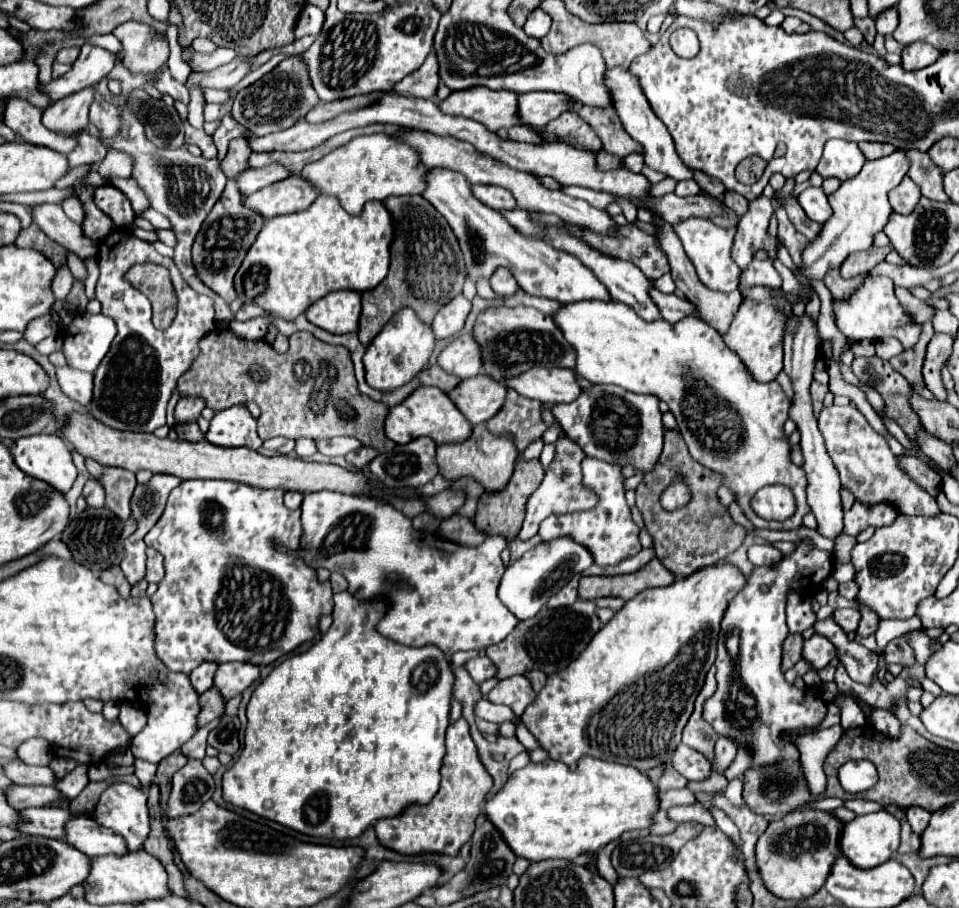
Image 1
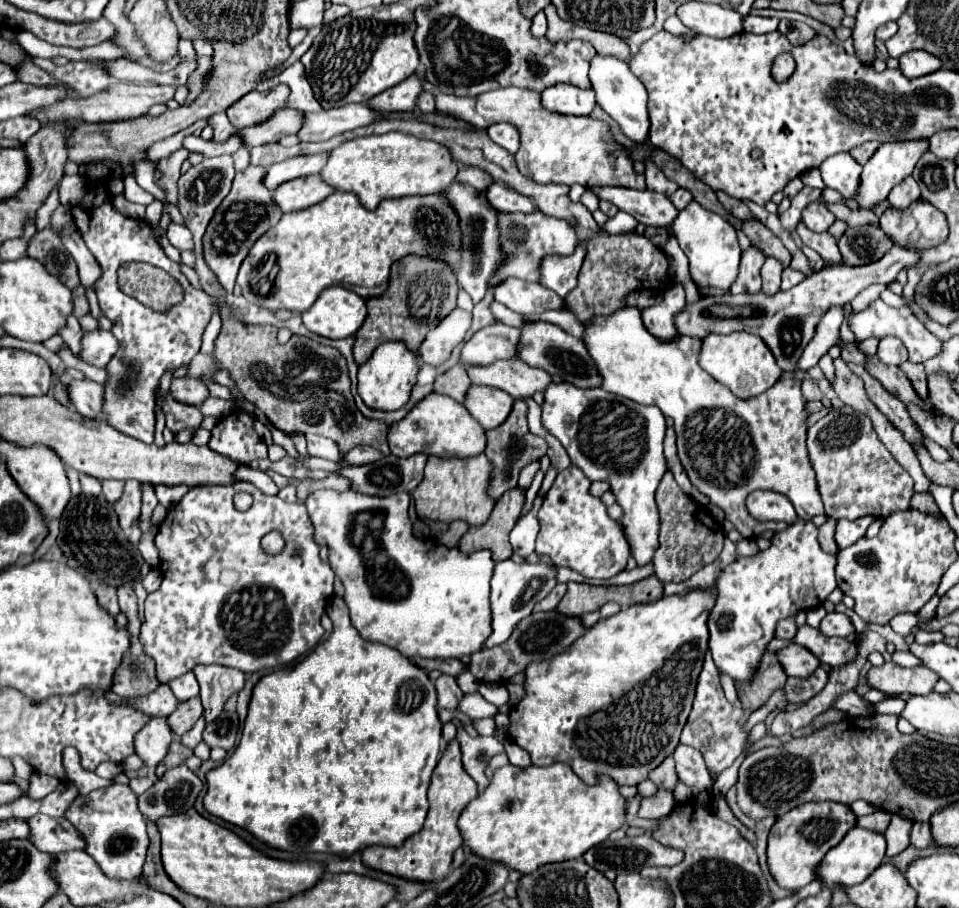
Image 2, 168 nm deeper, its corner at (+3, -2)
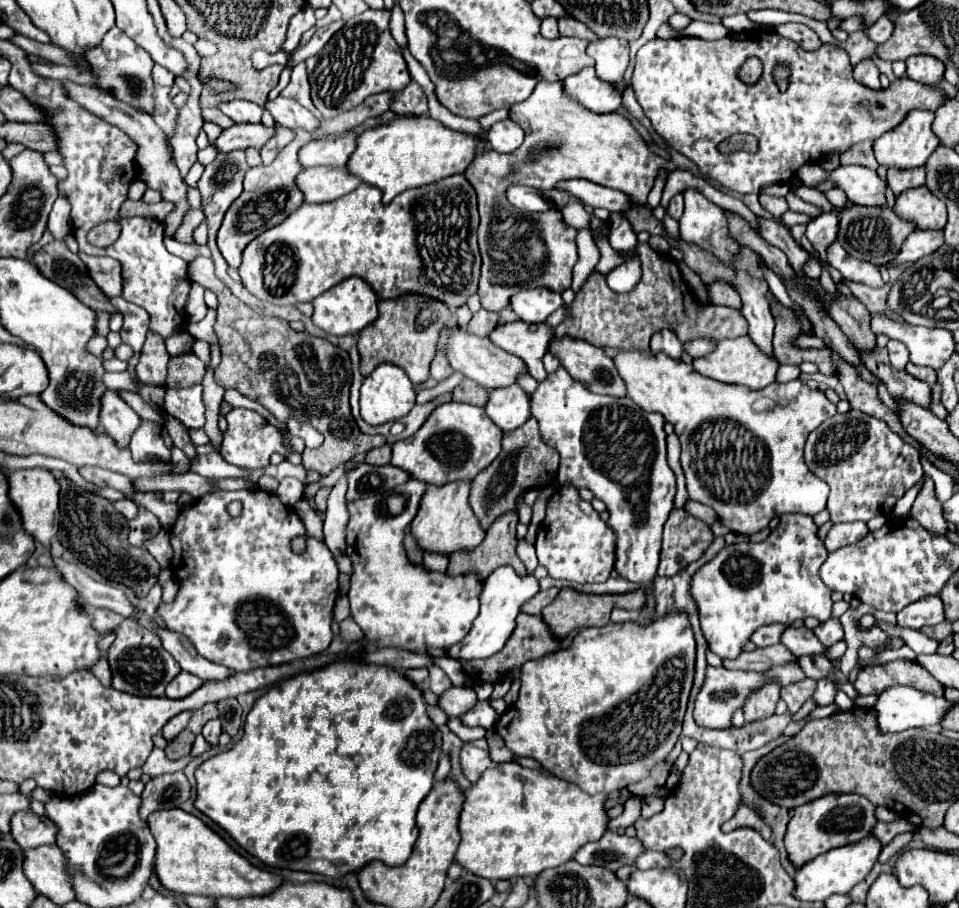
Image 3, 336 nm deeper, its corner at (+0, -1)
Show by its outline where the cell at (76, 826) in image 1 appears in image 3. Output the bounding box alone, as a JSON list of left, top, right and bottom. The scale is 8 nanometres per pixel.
[11,811,57,847]

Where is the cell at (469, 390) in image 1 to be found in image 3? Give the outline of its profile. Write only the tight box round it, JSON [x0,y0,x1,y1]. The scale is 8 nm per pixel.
[485,385,531,433]

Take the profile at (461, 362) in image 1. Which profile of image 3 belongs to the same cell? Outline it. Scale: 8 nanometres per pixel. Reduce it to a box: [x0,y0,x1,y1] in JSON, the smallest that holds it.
[489,321,553,383]

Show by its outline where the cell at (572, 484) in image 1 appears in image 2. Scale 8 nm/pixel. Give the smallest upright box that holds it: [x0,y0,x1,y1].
[510,496,542,558]

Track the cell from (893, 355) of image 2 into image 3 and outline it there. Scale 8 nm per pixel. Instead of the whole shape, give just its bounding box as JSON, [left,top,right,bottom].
[887,339,909,369]

